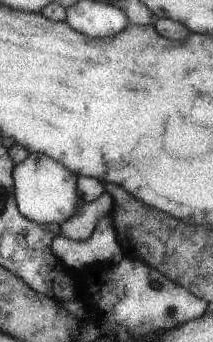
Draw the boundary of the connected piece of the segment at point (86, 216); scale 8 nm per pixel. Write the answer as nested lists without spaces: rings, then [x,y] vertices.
[[[106,191],[92,202],[81,203],[80,206],[76,206],[74,215],[60,225],[61,235],[74,240],[90,238],[93,224],[98,222],[102,216],[108,215],[111,208],[111,196]]]

